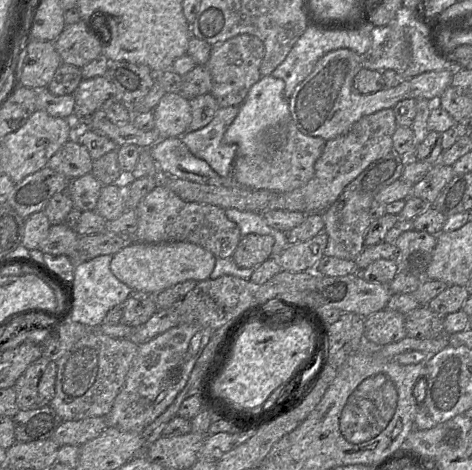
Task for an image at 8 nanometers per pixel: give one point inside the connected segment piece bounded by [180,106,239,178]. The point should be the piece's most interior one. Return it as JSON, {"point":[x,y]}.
{"point":[207,143]}

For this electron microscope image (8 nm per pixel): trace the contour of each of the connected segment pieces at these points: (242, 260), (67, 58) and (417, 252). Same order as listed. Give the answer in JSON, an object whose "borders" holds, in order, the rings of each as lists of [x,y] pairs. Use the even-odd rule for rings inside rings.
{"borders":[[[[248,234],[241,237],[232,258],[240,268],[255,268],[273,257],[273,245],[269,235]]],[[[80,19],[76,23],[65,24],[54,46],[62,63],[82,68],[102,53],[102,36],[91,32]]],[[[413,230],[401,234],[394,244],[399,250],[395,260],[398,273],[425,279],[437,245],[437,236]]]]}

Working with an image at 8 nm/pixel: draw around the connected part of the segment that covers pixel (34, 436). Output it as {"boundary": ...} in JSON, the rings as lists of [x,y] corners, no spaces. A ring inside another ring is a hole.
{"boundary":[[[50,406],[20,410],[12,417],[15,439],[17,442],[31,442],[51,438],[63,421]]]}

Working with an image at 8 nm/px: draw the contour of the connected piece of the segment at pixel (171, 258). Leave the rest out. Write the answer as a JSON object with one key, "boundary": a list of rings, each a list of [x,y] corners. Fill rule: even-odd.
{"boundary":[[[188,242],[133,243],[112,256],[110,269],[133,291],[157,294],[187,280],[207,280],[215,263],[216,257],[211,252]]]}

